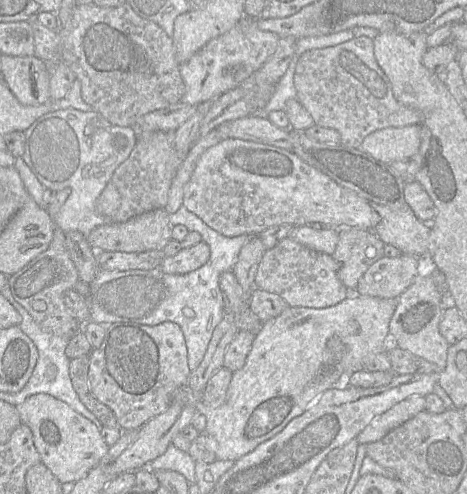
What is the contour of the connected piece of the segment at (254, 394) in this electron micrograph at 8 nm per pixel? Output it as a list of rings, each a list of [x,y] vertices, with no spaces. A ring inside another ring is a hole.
[[[351,293],[345,300],[327,308],[318,309],[289,306],[280,315],[262,323],[259,332],[255,335],[255,338],[252,342],[252,346],[247,355],[244,366],[241,369],[232,373],[232,378],[226,393],[225,400],[221,405],[217,407],[209,407],[208,405],[204,404],[202,400],[202,393],[193,392],[193,390],[189,387],[188,384],[179,387],[174,392],[172,397],[172,403],[184,403],[192,405],[195,407],[197,412],[203,414],[206,417],[206,426],[204,429],[204,433],[214,438],[217,443],[216,459],[236,461],[243,455],[255,449],[260,443],[272,438],[277,433],[279,433],[293,418],[303,414],[326,390],[334,388],[335,386],[350,386],[349,377],[354,372],[363,369],[363,361],[365,357],[371,353],[376,353],[381,350],[386,350],[388,348],[390,344],[389,323],[395,311],[396,304],[397,299],[384,299],[371,296],[361,296]],[[333,335],[339,336],[347,348],[347,352],[342,358],[342,360],[336,360],[326,346],[327,340]]]

